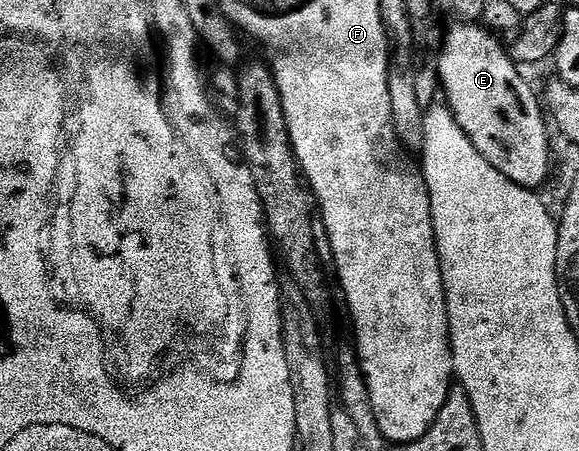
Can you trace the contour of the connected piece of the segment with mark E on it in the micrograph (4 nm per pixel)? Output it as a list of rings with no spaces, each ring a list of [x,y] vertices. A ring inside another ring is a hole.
[[[454,22],[450,32],[448,28],[445,33],[437,57],[440,88],[460,130],[472,138],[472,146],[476,146],[476,150],[480,150],[504,178],[522,188],[538,190],[550,176],[548,120],[539,93],[537,96],[529,82],[514,73],[516,65],[507,49],[498,45],[498,40],[499,37],[487,31],[481,23]]]

